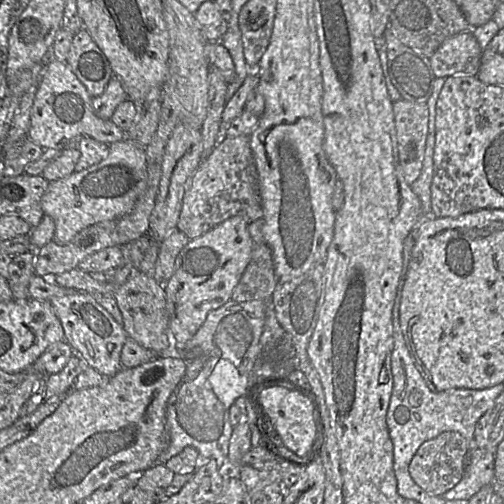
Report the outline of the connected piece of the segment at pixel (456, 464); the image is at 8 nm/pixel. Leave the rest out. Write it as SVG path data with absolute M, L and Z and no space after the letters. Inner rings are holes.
M446 431L424 442L409 464L409 473L424 491L441 497L462 479L469 457L469 442L456 431Z

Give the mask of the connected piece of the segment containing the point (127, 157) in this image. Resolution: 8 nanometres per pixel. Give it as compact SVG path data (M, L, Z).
M128 138L109 145L108 155L101 162L49 182L41 198L41 207L55 224L52 241L65 245L90 225L123 217L133 208L145 190L146 183L145 147Z

